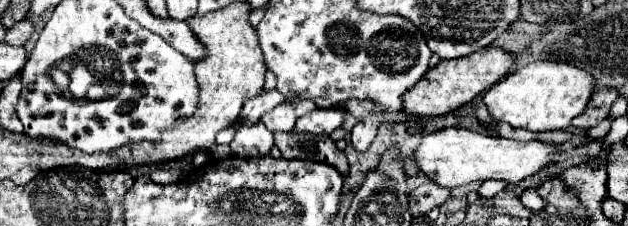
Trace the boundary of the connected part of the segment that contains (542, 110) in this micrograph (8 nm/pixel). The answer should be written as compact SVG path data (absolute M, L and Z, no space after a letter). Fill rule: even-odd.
M532 62L496 82L484 94L484 106L496 122L532 132L566 130L574 116L580 116L594 92L594 80L584 70L566 62Z

